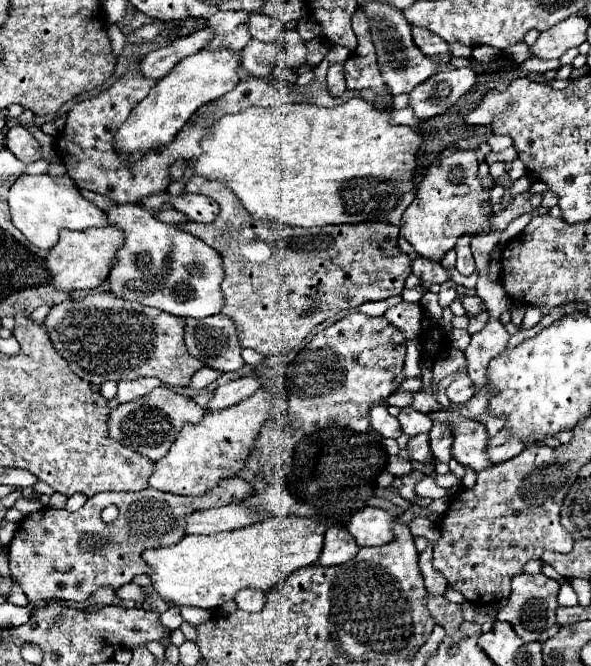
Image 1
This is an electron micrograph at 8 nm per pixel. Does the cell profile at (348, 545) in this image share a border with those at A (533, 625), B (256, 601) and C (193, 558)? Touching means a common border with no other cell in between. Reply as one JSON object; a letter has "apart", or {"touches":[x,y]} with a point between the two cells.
{"A":"apart","B":"apart","C":{"touches":[322,546]}}

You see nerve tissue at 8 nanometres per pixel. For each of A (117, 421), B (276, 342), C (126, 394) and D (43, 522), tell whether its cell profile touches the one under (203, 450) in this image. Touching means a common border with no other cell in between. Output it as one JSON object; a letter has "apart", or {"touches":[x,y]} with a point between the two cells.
{"A":{"touches":[178,433]},"B":"apart","C":"apart","D":{"touches":[191,495]}}

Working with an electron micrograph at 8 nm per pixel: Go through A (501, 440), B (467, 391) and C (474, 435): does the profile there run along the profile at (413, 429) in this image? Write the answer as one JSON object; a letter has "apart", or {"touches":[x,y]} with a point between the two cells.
{"A":"apart","B":"apart","C":{"touches":[430,418]}}

